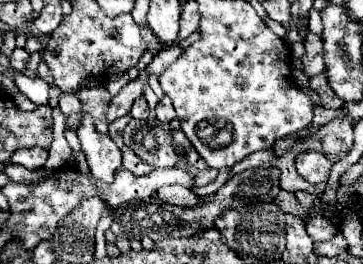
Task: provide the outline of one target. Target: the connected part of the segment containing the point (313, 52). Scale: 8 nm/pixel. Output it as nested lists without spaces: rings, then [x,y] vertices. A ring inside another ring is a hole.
[[[307,33],[305,53],[301,57],[301,63],[303,63],[303,73],[309,79],[325,71],[325,63],[323,63],[323,39],[319,35]]]

